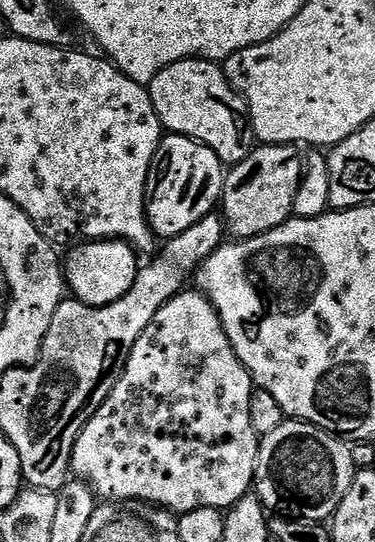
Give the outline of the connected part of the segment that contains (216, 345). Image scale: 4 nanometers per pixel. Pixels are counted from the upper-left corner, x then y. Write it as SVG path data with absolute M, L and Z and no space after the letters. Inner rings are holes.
M189 291L178 292L162 306L159 314L155 314L155 318L151 318L151 326L147 326L147 330L139 334L139 342L135 342L125 368L121 371L121 377L115 382L111 394L105 399L103 406L95 410L87 426L83 426L75 442L71 461L72 475L76 479L84 480L102 501L141 500L144 504L156 504L158 508L165 508L174 514L200 508L228 510L238 504L243 497L250 495L254 487L257 478L257 455L261 449L257 431L251 426L251 394L255 385L248 370L243 366L243 362L239 362L213 303L206 298L204 292Z

